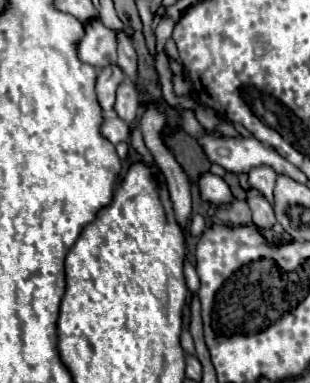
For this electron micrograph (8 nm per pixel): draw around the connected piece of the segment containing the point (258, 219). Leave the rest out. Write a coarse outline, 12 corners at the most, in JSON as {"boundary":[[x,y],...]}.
{"boundary":[[258,189],[246,199],[256,227],[272,227],[272,205]]}

